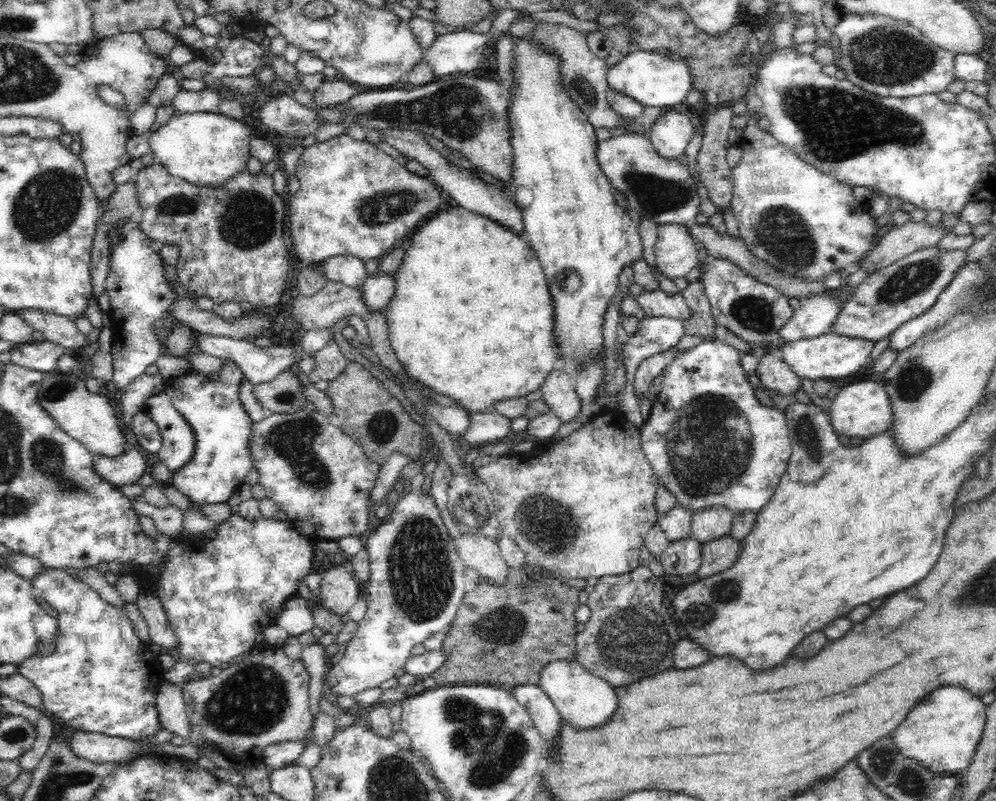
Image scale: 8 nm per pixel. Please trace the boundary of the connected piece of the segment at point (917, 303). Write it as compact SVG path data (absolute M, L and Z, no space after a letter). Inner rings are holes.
M934 244L868 275L855 288L852 300L842 305L829 332L839 333L840 336L863 337L872 342L888 337L905 322L924 314L936 302L958 270L966 266L966 250L939 250Z

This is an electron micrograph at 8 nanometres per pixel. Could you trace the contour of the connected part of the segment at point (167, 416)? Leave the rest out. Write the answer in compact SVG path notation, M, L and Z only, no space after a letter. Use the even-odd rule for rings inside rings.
M164 392L148 398L142 411L158 425L162 437L161 447L153 458L171 471L182 468L195 451L196 437L191 425Z

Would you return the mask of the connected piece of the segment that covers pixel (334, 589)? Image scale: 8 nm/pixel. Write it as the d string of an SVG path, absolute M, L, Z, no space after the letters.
M347 564L332 567L322 574L316 590L321 607L336 615L346 615L356 604L359 589L350 573L351 568Z

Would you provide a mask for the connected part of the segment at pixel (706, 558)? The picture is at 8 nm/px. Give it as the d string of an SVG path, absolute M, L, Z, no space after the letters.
M729 534L701 545L701 565L696 569L694 576L705 579L707 576L724 572L734 566L738 560L741 541L732 538Z

